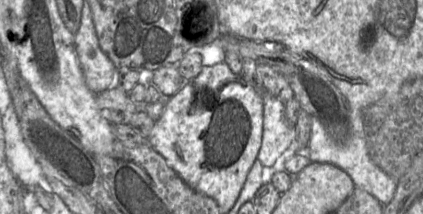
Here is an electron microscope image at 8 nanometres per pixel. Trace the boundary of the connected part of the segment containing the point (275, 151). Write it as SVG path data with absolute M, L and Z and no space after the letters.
M263 92L263 131L261 147L257 159L265 167L275 165L277 159L291 146L296 137L296 128L290 126L285 117L285 105L283 102L269 94Z

